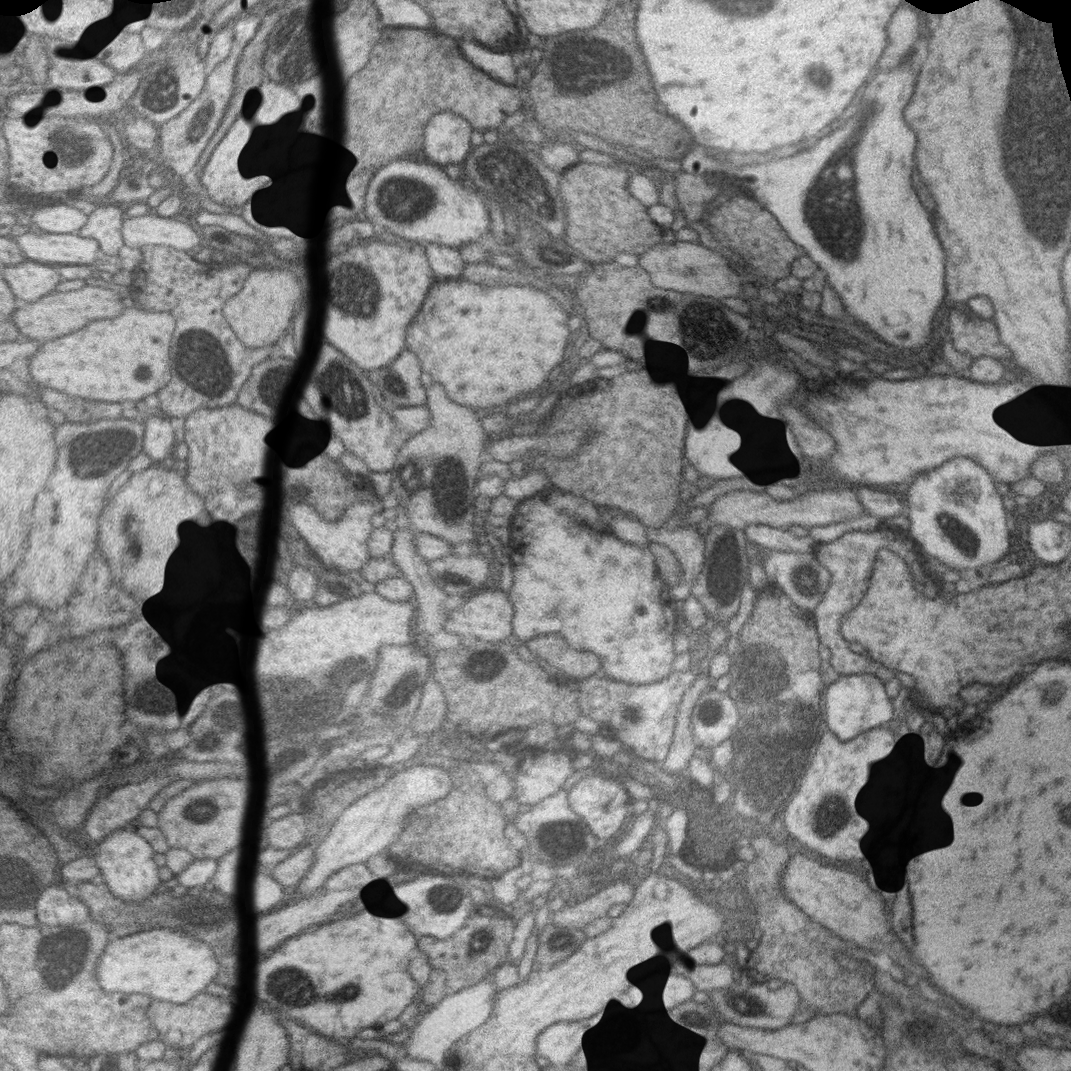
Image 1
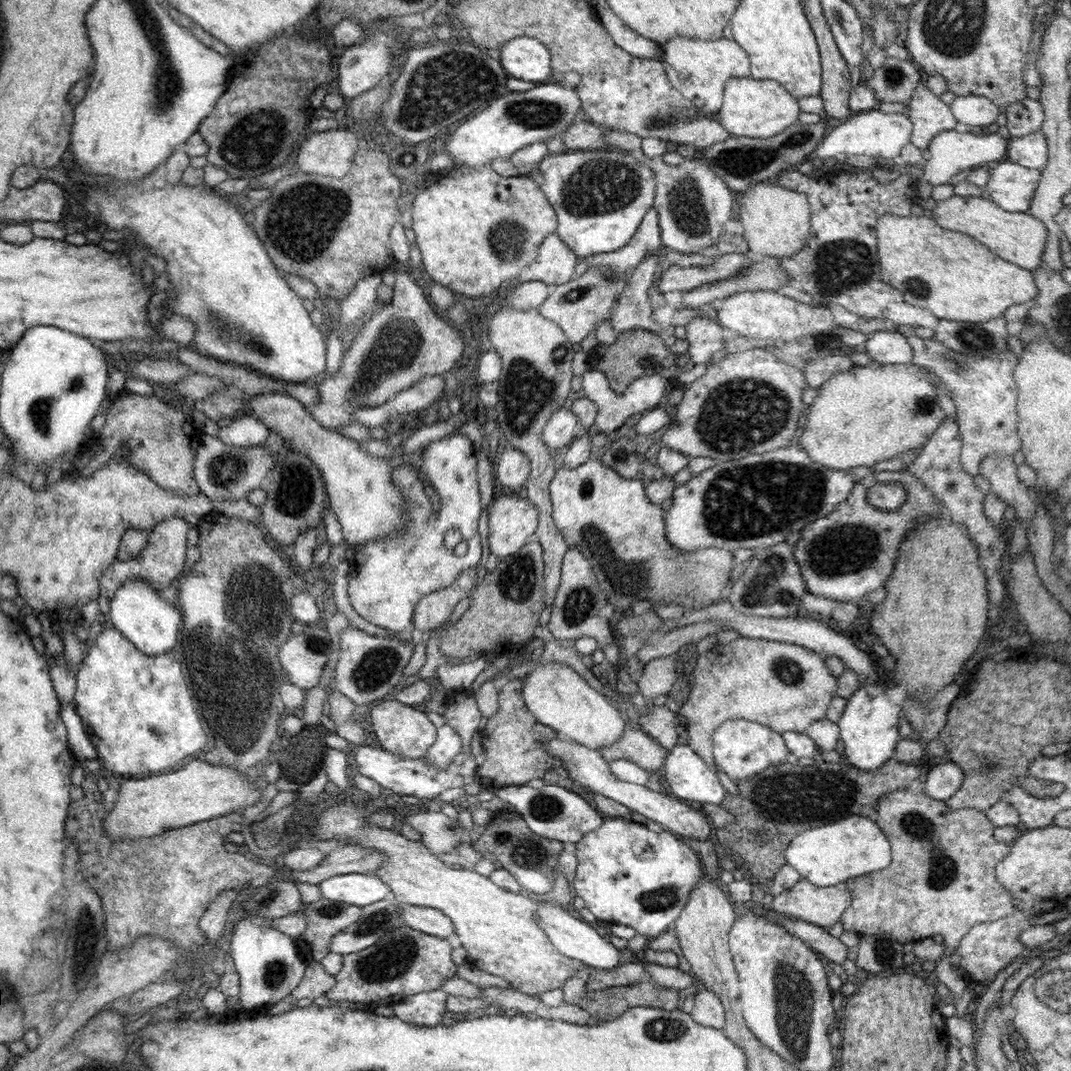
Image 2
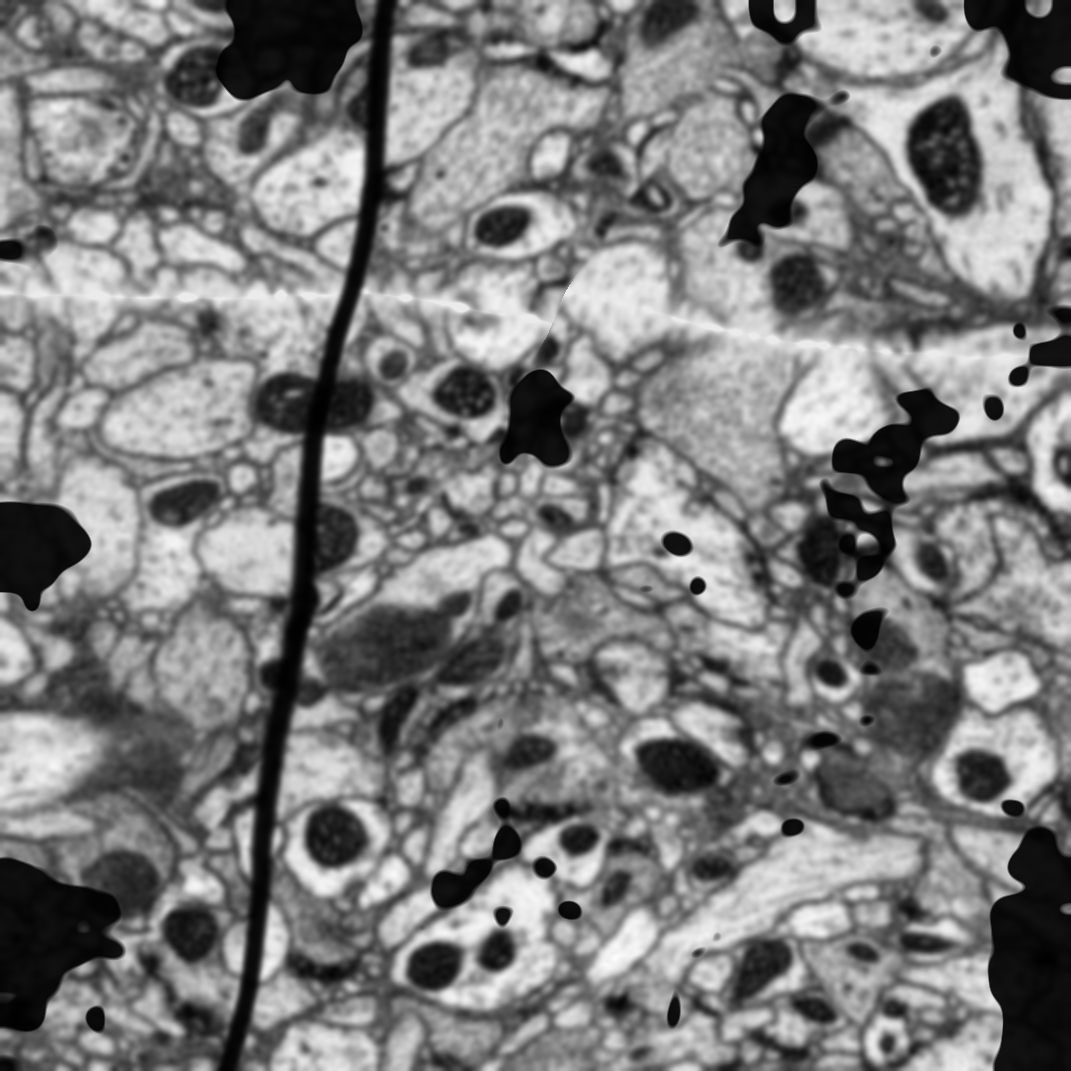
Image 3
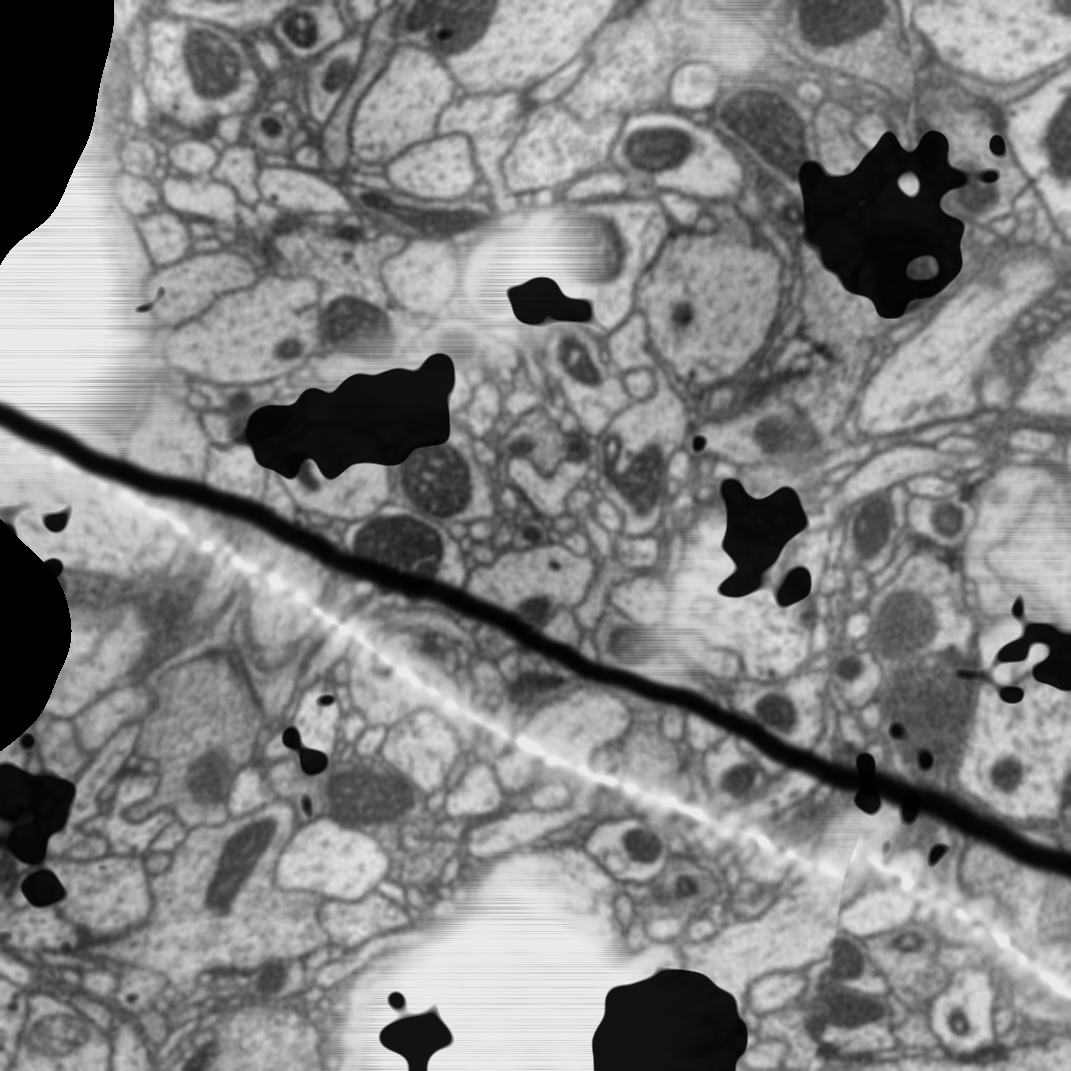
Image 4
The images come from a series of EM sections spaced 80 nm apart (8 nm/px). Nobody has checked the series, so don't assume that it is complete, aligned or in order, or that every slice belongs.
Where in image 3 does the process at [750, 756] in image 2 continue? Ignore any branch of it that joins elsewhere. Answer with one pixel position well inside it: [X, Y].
[331, 847]

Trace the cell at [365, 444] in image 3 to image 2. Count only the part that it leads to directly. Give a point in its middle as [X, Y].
[704, 338]

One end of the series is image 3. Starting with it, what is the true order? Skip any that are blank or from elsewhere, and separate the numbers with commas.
3, 1, 4, 2

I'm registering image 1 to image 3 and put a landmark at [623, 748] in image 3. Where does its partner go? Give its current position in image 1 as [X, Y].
[512, 824]

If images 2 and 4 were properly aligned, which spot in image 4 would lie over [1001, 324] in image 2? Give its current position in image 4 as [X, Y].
[207, 390]

